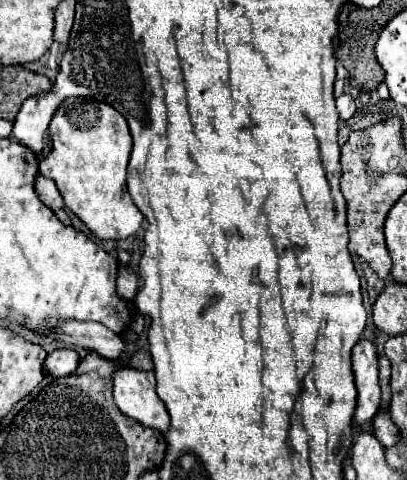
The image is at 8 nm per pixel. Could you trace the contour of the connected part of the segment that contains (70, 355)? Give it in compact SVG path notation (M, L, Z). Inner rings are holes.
M59 348L59 350L53 350L51 354L47 354L47 358L43 362L43 372L53 378L63 378L63 376L73 374L77 364L79 364L79 356L75 350Z

